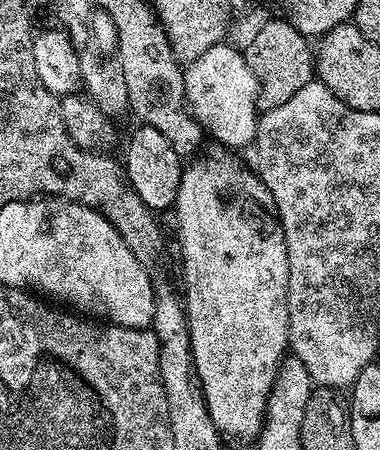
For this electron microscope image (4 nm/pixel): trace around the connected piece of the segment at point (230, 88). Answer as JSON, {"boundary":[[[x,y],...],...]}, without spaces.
{"boundary":[[[230,43],[209,47],[201,59],[193,59],[183,69],[183,82],[187,108],[209,134],[210,140],[211,137],[215,140],[212,142],[232,151],[240,151],[246,145],[248,148],[254,142],[260,119],[257,112],[259,84],[240,50],[238,53]]]}

